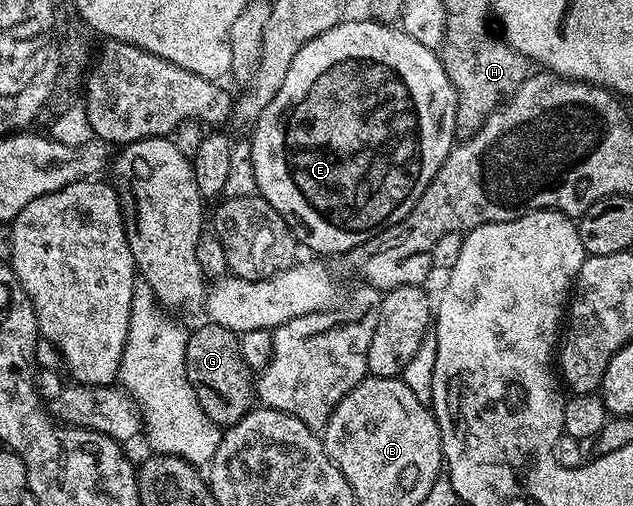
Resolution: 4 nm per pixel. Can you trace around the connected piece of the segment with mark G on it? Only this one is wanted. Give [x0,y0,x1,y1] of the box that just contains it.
[187,322,255,429]

